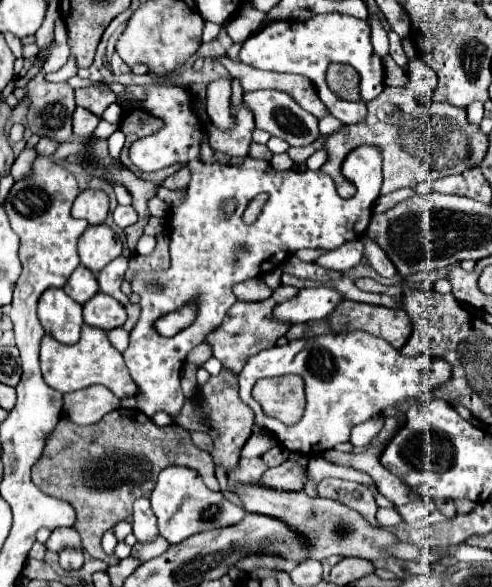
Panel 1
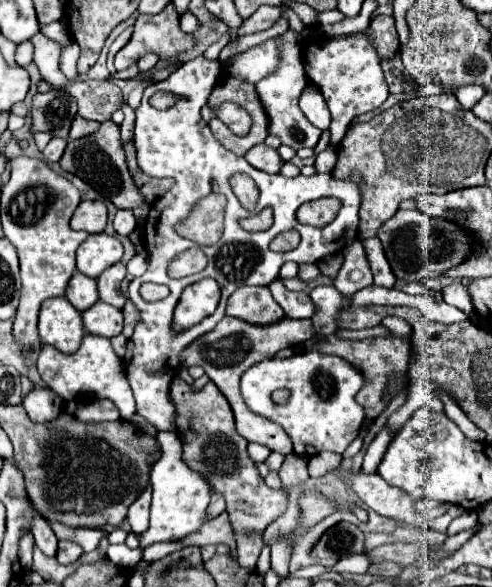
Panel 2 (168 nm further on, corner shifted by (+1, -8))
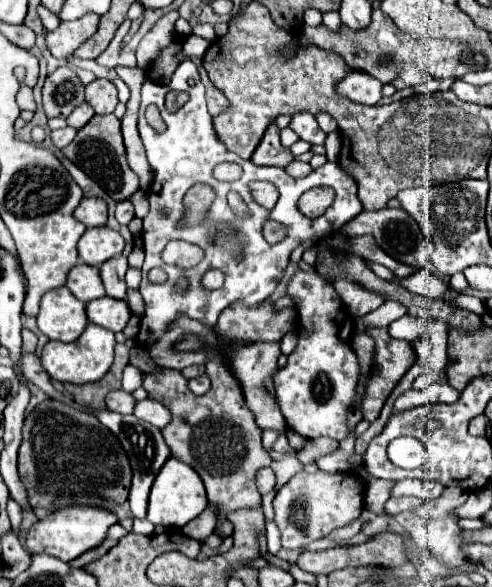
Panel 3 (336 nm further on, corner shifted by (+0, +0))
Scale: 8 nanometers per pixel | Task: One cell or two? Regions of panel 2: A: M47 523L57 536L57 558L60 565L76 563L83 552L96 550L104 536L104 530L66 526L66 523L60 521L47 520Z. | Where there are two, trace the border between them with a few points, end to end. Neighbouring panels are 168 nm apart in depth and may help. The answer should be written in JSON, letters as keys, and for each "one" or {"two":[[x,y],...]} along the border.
{"A":{"two":[[58,541],[70,539],[75,541],[83,551]]}}

